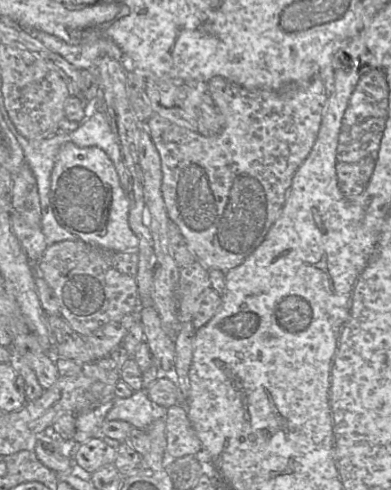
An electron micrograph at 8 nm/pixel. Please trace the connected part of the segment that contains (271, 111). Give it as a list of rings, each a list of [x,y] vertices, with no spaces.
[[[221,76],[211,78],[208,81],[208,85],[210,100],[216,100],[216,106],[211,108],[223,120],[221,133],[212,137],[203,136],[195,130],[178,126],[159,115],[155,115],[147,121],[147,128],[161,160],[161,194],[168,217],[178,226],[188,250],[197,261],[207,269],[218,269],[225,273],[241,264],[263,242],[271,226],[279,216],[292,185],[294,175],[311,152],[316,141],[323,111],[327,103],[328,91],[324,81],[319,77],[315,77],[307,83],[285,87],[278,91],[247,89]]]

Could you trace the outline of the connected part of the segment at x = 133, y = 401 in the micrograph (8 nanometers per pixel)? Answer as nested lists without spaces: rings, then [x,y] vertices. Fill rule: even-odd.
[[[135,391],[128,398],[115,398],[105,420],[125,421],[133,428],[148,429],[154,420],[164,417],[166,409],[154,404],[147,391]]]

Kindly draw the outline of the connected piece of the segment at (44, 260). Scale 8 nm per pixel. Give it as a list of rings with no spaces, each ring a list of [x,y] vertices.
[[[74,240],[48,245],[33,266],[35,278],[41,277],[45,280],[58,303],[57,315],[62,317],[74,332],[88,336],[103,325],[120,320],[139,308],[136,281],[138,259],[136,251],[115,252]]]

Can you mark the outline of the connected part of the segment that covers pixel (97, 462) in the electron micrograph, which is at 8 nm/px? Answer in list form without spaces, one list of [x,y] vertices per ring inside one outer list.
[[[99,438],[80,443],[71,454],[73,463],[88,473],[113,465],[115,457],[116,449]]]

